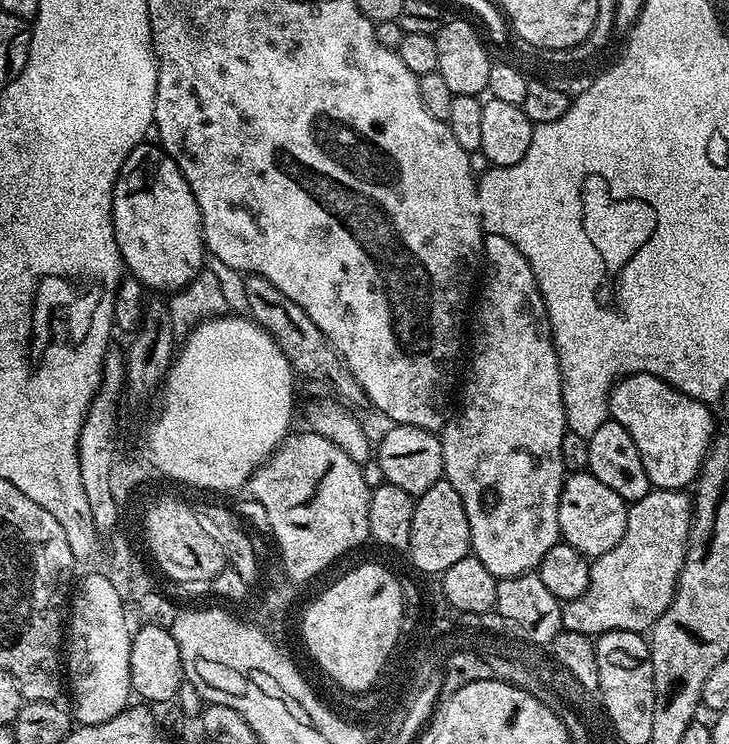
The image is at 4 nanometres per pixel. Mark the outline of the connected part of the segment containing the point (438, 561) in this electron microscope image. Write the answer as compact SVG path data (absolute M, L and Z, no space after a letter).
M441 478L426 490L426 494L415 497L414 522L410 522L410 542L406 556L421 568L427 568L431 574L442 574L454 562L469 555L472 539L470 538L470 522L466 518L466 506L454 490L449 480Z

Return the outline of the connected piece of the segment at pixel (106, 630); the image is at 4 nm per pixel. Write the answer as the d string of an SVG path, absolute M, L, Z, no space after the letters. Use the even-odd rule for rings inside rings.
M88 574L80 582L79 580L77 581L70 596L68 621L66 624L66 651L64 654L64 662L66 665L66 696L70 698L68 709L73 721L77 725L86 726L104 723L123 711L131 701L129 698L132 698L132 683L130 682L130 646L132 645L132 636L127 633L125 618L126 606L125 603L122 604L121 591L117 583L110 576L109 578L102 574Z

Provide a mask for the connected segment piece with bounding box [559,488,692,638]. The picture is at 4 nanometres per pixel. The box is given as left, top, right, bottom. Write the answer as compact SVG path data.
M674 488L649 490L641 500L631 501L626 518L626 530L618 546L614 546L614 550L606 550L606 554L591 561L590 582L586 590L581 596L567 601L561 607L561 629L593 638L614 630L647 633L674 598L676 583L684 565L684 555L688 549L688 531L691 525L692 501L687 491Z

